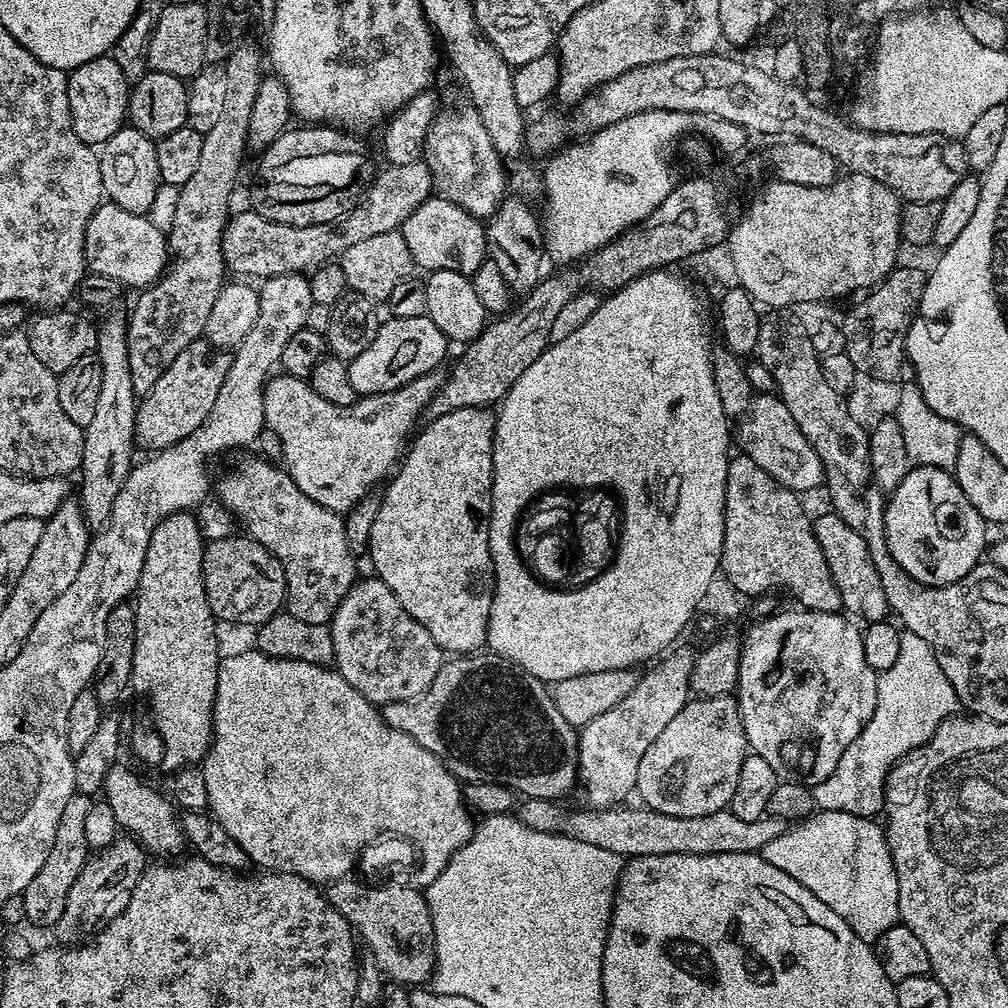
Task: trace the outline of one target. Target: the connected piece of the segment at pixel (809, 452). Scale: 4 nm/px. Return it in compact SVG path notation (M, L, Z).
M757 395L739 424L739 451L758 462L758 466L762 466L762 470L766 470L766 474L774 477L783 488L789 488L797 494L805 494L804 492L810 491L811 488L820 488L825 483L823 462L803 436L794 422L793 415L778 395Z

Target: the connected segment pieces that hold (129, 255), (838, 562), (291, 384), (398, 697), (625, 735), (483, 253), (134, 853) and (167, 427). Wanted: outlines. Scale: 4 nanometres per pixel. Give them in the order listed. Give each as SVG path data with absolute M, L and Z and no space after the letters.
M111 202L101 203L86 226L84 258L87 271L97 272L108 282L117 280L120 284L129 284L135 290L155 284L166 271L170 253L165 229L151 224L148 218L138 212L122 210L122 206Z
M832 510L826 511L825 516L816 516L814 527L818 546L822 546L822 554L826 558L826 566L832 575L834 586L838 586L840 591L841 605L849 613L861 612L865 616L865 621L875 622L885 619L889 615L888 599L886 590L882 588L882 582L878 578L878 570L870 558L870 550L862 540L862 536L857 531L852 530L838 515Z
M440 370L427 372L393 392L360 396L350 406L334 406L334 402L326 402L326 398L319 396L307 379L291 374L273 375L264 386L264 422L267 431L272 431L271 435L279 441L283 467L290 478L294 478L298 490L326 510L347 514L379 480L387 481L393 469L401 463L406 445L421 423L420 415L425 415L428 404L444 385L446 376L442 373Z
M379 578L371 579L357 579L331 618L335 671L346 678L352 688L377 706L398 701L415 701L423 696L430 683L437 677L438 670L446 662L446 653L438 646L438 642L434 642L434 638L430 638L430 630L426 630L426 626L406 614L402 602L398 602L394 590L390 590L386 582Z
M669 651L663 659L653 663L647 669L649 672L637 679L634 690L630 690L630 694L626 694L626 698L622 698L614 710L598 714L594 722L579 729L578 776L582 788L584 784L584 796L588 799L589 809L615 808L623 805L628 795L633 795L642 754L646 754L654 738L666 730L670 718L674 718L678 710L688 705L694 656L691 651L676 651Z
M429 198L422 202L422 206L418 206L418 210L410 214L410 218L406 218L402 231L406 246L410 246L413 265L417 269L428 268L429 273L454 270L470 278L476 273L478 266L484 264L490 252L485 225L467 210L445 198Z
M127 834L117 835L106 847L89 855L82 866L70 894L66 894L66 906L62 918L54 925L54 932L61 945L75 946L87 941L105 922L110 921L126 908L138 878L142 878L146 867L146 853L137 840Z
M201 338L186 346L186 350L166 366L166 374L154 382L149 392L143 393L136 409L135 443L147 450L159 450L194 434L194 430L206 422L206 414L214 410L214 398L218 398L218 390L222 390L231 365L232 356L212 347L207 339Z

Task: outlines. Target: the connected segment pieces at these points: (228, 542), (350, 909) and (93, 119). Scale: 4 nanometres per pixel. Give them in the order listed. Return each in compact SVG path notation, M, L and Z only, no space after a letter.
M233 534L221 540L207 541L203 573L208 605L217 621L261 626L285 607L288 587L278 558L247 534Z
M352 879L331 881L326 888L329 902L352 925L353 933L358 934L362 944L364 939L389 981L403 986L427 985L436 969L436 949L432 946L432 919L425 893L410 886L369 886L363 879Z
M105 54L68 72L68 101L72 129L82 142L102 146L120 128L125 127L128 115L130 82L122 74L122 66L111 55Z

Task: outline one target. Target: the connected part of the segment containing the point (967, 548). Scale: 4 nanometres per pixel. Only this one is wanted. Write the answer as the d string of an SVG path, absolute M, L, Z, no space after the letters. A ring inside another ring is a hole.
M934 466L909 467L906 478L887 497L884 505L885 536L889 554L918 582L941 588L958 582L981 563L990 544L989 525L974 510L951 471ZM932 508L940 524L932 524Z

